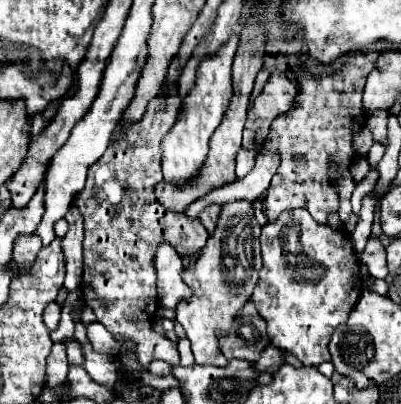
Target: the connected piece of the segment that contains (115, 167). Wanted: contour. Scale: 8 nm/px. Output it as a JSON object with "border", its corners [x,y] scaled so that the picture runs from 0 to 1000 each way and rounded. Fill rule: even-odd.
{"border":[[[411,198],[397,238],[387,238],[367,257],[362,287],[342,302],[327,307],[322,317],[297,317],[297,327],[282,327],[282,347],[272,351],[267,376],[252,386],[247,401],[237,401],[222,416],[217,455],[212,470],[202,470],[187,485],[187,510],[197,515],[207,550],[212,550],[212,594],[207,594],[207,733],[212,752],[232,762],[242,792],[287,827],[287,837],[327,837],[342,851],[347,871],[347,901],[357,911],[372,906],[382,891],[404,891],[429,906],[446,903],[449,886],[441,866],[441,847],[416,842],[411,832],[392,827],[377,812],[377,787],[392,767],[392,713],[387,713],[387,673],[382,673],[382,624],[392,619],[397,604],[416,599],[439,614],[444,629],[459,639],[501,624],[501,614],[516,599],[516,569],[501,554],[496,540],[471,540],[461,525],[421,525],[411,520],[387,480],[382,460],[406,450],[401,431],[401,342],[411,327],[421,327],[431,297],[441,297],[441,277],[451,262],[446,243],[446,218],[431,208],[421,218],[421,203]]]}

